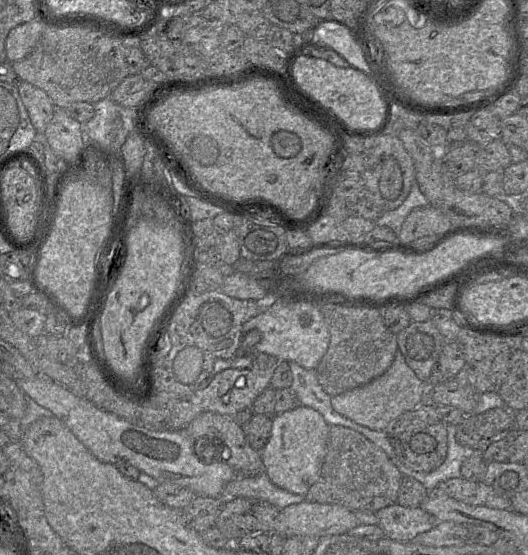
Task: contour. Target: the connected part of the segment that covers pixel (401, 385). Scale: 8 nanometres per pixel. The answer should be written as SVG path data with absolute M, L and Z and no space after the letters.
M397 351L391 366L371 382L331 397L333 409L340 415L371 430L384 431L388 425L405 412L428 401L428 384L417 377Z

